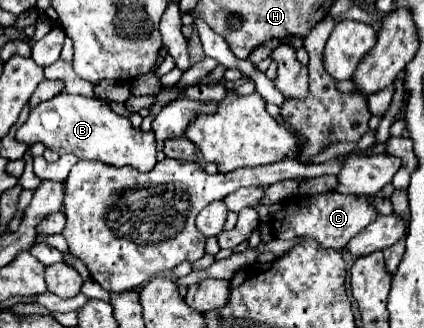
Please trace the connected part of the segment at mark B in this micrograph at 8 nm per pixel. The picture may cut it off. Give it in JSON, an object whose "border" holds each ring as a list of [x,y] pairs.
{"border":[[[60,92],[48,102],[40,102],[30,110],[28,120],[16,130],[16,140],[32,146],[42,142],[58,154],[74,154],[78,160],[94,160],[110,166],[132,166],[138,172],[148,172],[156,166],[156,140],[152,132],[142,132],[130,126],[130,120],[118,116],[106,102],[92,96],[72,96]]]}

